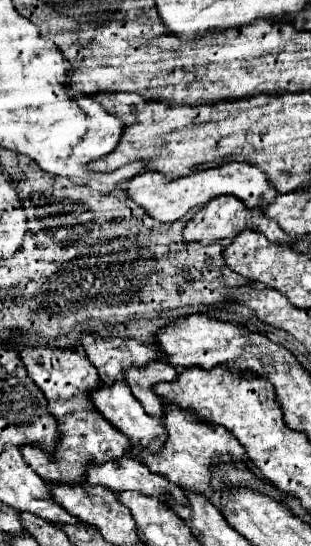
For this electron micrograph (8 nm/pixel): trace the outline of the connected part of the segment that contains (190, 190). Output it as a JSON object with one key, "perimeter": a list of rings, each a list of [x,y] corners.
{"perimeter":[[[228,162],[218,168],[200,170],[190,176],[184,176],[184,178],[166,178],[156,170],[148,170],[140,176],[132,178],[126,184],[126,192],[134,202],[138,202],[142,208],[146,208],[152,218],[156,218],[160,222],[176,222],[176,220],[184,218],[184,214],[188,210],[192,210],[194,206],[204,206],[212,198],[222,196],[222,194],[232,194],[232,196],[240,198],[248,208],[266,208],[278,196],[278,190],[274,190],[274,184],[270,184],[266,174],[260,168],[250,166],[246,162]]]}

